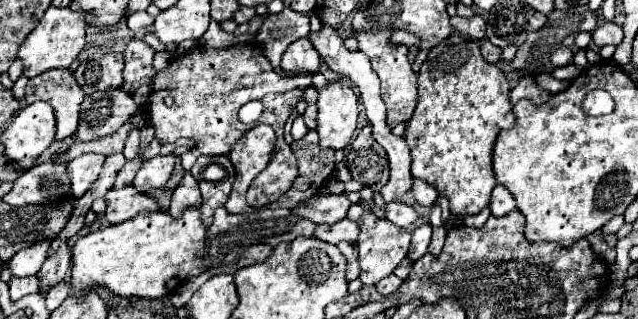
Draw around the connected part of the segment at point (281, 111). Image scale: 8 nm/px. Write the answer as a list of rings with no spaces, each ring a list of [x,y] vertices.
[[[251,43],[229,49],[195,49],[173,59],[155,75],[149,105],[145,103],[143,111],[149,111],[149,123],[153,121],[155,137],[161,141],[161,145],[175,143],[181,137],[195,137],[199,139],[199,153],[227,155],[241,135],[251,129],[251,125],[239,121],[239,107],[247,101],[263,101],[265,109],[257,123],[269,123],[277,131],[277,149],[269,165],[271,183],[277,183],[277,187],[249,187],[247,203],[259,209],[287,193],[297,177],[297,159],[283,139],[283,127],[295,105],[303,99],[303,91],[313,85],[311,77],[311,73],[275,73],[263,51]]]

